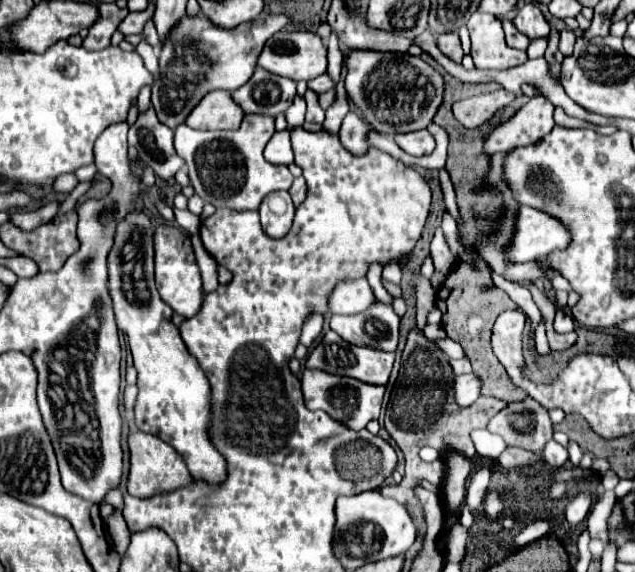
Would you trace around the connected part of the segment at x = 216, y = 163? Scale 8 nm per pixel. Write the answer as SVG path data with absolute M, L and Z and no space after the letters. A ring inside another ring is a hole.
M245 115L241 127L235 131L197 131L187 125L179 125L175 129L175 149L185 159L189 177L191 177L191 185L195 187L195 193L203 201L207 201L215 207L227 207L227 209L237 209L237 211L243 211L243 209L255 211L267 193L279 191L279 189L287 191L293 183L293 175L289 173L287 165L273 165L273 163L265 161L265 157L263 157L263 149L273 133L275 133L275 125L273 125L273 117L269 117L269 115Z

